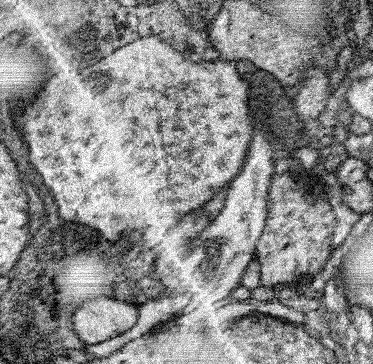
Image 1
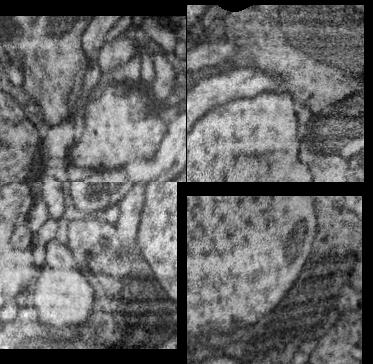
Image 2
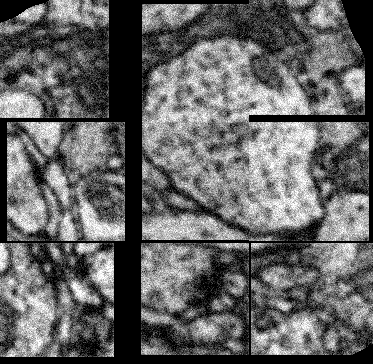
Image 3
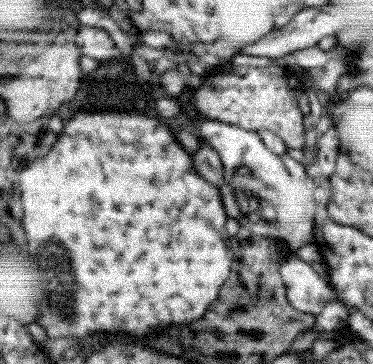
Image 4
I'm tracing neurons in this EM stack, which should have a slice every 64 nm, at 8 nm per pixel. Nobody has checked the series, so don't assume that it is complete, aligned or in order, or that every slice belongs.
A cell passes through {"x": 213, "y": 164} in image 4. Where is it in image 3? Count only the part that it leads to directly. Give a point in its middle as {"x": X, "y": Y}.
{"x": 147, "y": 171}

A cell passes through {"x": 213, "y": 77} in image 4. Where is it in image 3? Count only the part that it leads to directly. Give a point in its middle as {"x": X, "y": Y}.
{"x": 167, "y": 276}

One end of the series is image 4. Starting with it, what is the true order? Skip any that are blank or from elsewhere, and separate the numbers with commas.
4, 1, 3, 2

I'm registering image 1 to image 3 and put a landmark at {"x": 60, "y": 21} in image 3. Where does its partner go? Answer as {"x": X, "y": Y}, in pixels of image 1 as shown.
{"x": 14, "y": 264}

